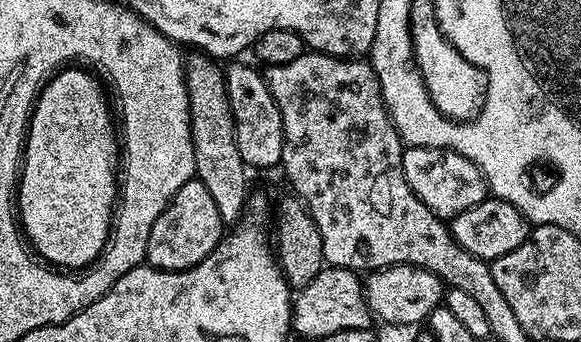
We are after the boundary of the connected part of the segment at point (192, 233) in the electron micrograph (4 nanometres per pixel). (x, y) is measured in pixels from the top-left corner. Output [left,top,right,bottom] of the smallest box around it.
[145,177,223,271]

